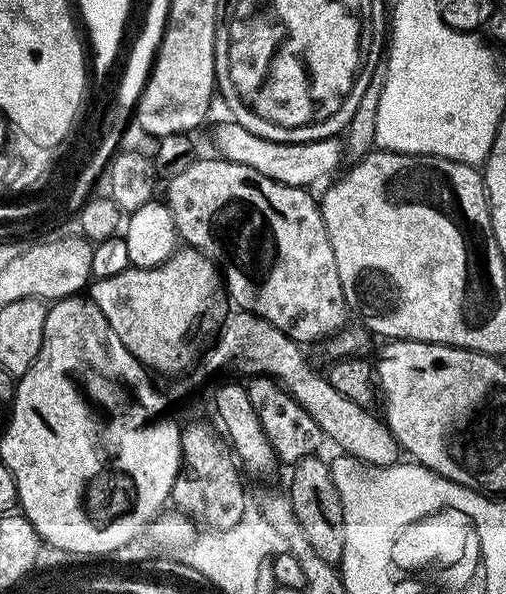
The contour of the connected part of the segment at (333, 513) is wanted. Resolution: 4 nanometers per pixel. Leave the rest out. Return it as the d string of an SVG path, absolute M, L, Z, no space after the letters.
M314 454L294 464L287 495L292 503L294 515L305 533L305 538L311 544L311 548L315 550L322 561L336 566L342 562L344 555L344 509L341 505L340 495L337 493L330 464L325 459L323 461L319 458L320 456Z

